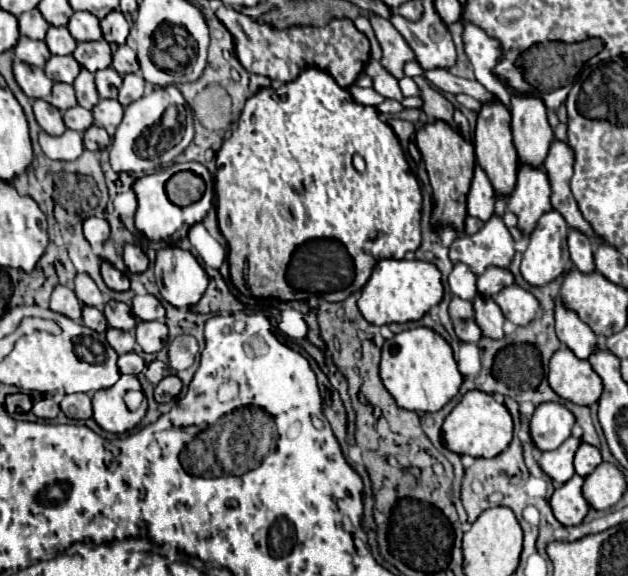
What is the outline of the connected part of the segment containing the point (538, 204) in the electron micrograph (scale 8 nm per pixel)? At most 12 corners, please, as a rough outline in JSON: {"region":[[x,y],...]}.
{"region":[[519,166],[507,208],[529,236],[551,210],[543,168]]}

